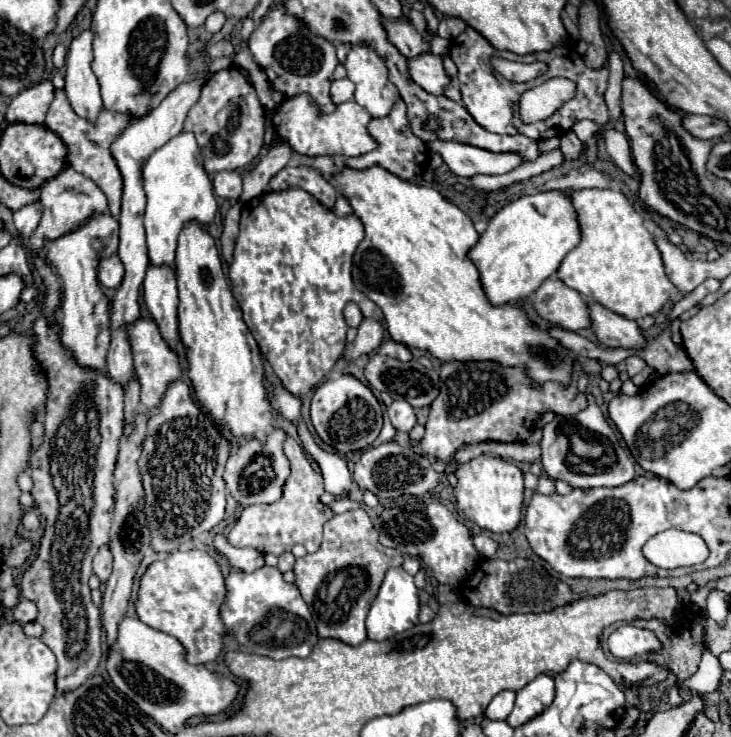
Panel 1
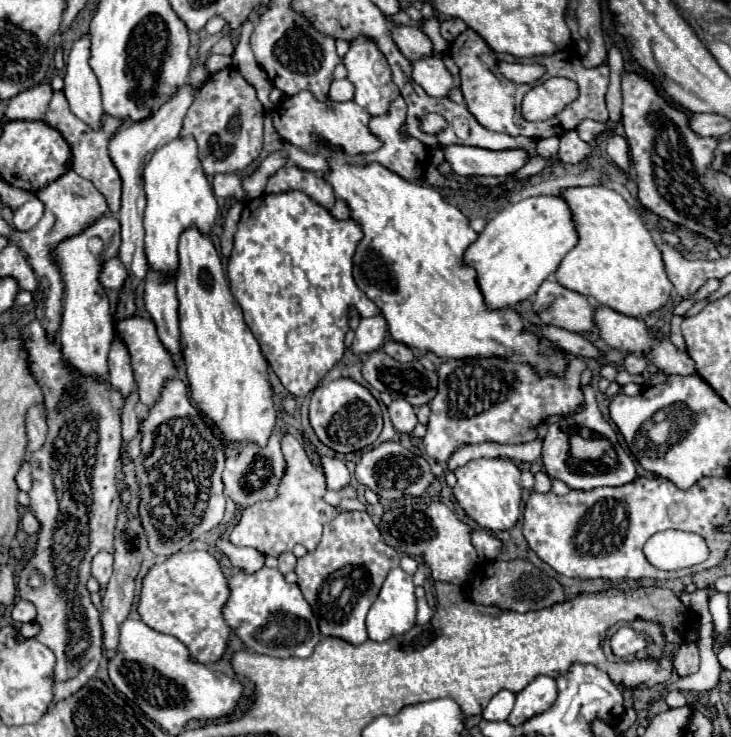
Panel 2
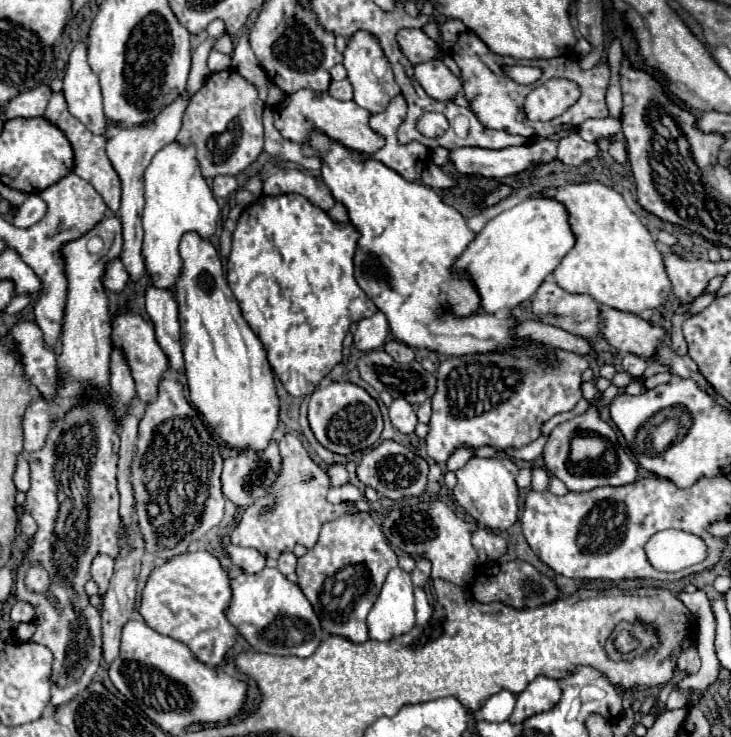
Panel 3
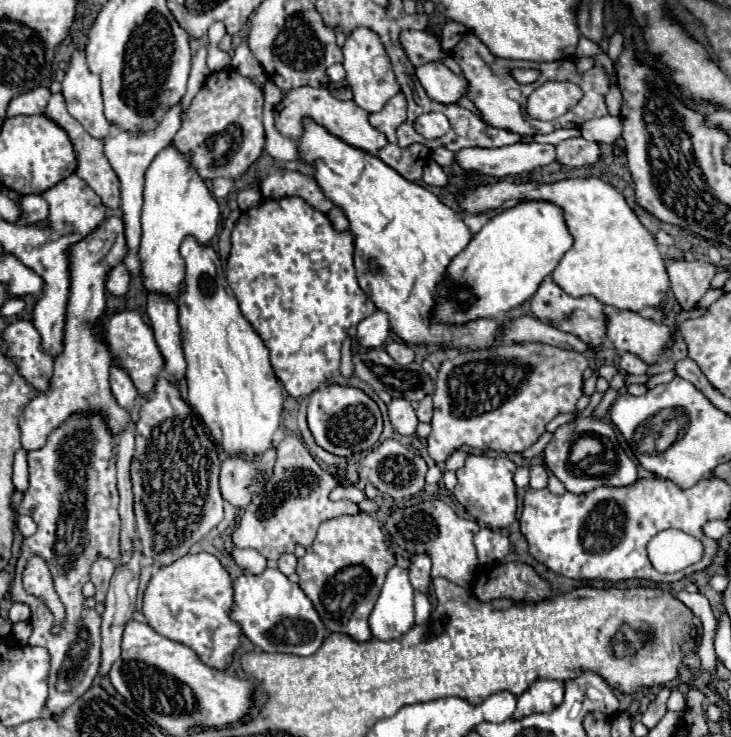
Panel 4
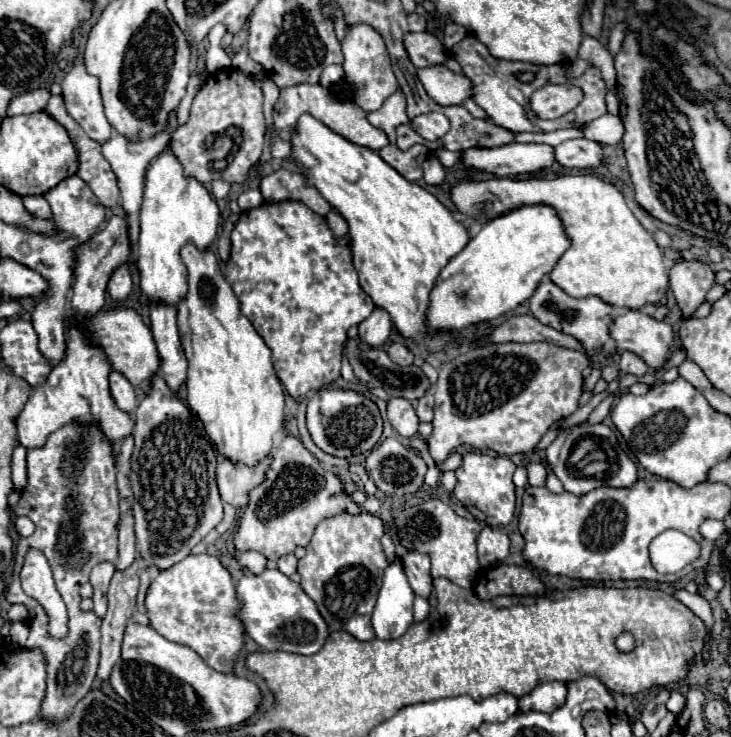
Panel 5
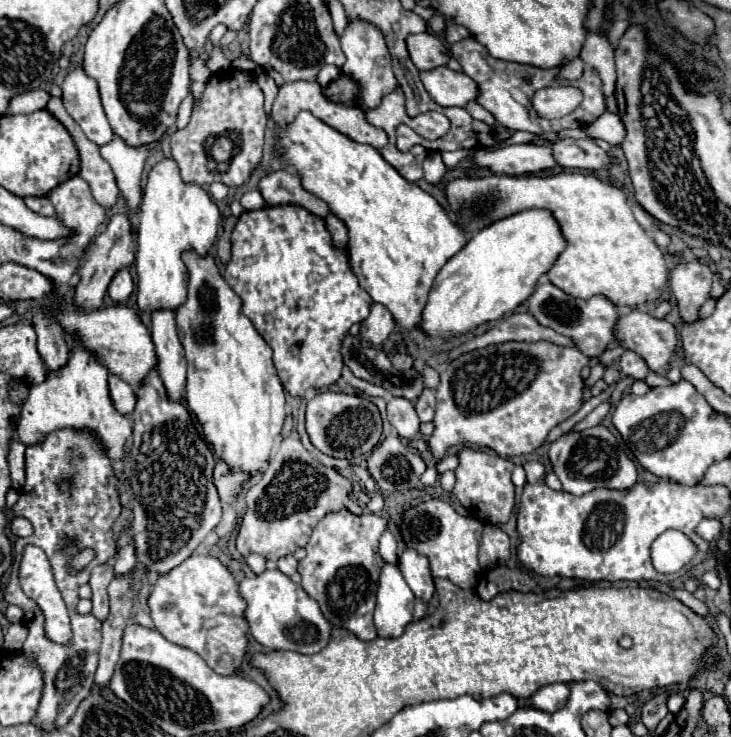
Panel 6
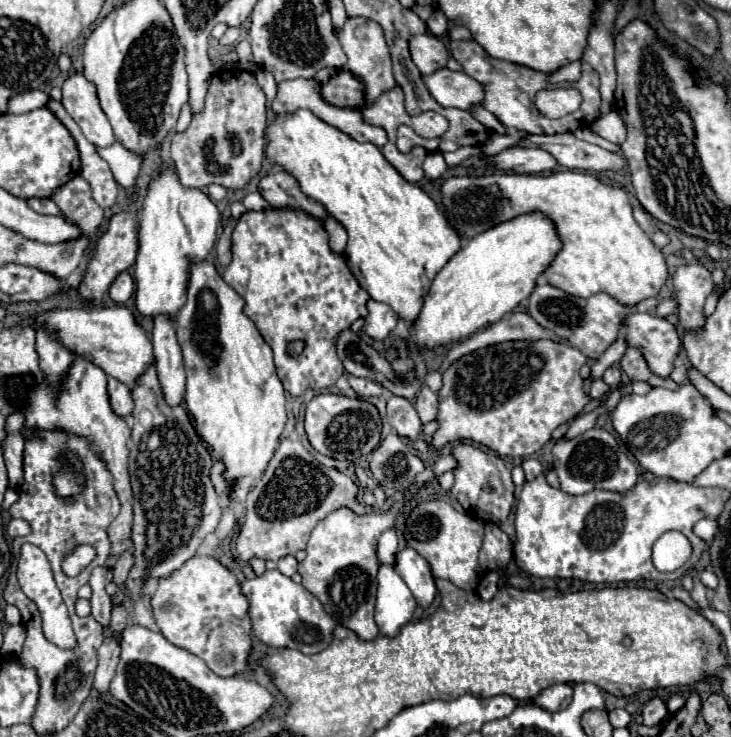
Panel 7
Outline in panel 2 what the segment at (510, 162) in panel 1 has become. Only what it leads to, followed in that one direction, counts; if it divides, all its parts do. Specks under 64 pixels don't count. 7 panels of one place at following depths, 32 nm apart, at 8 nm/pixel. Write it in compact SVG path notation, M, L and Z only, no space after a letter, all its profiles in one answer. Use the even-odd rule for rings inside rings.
M446 146L446 160L450 162L452 170L460 176L510 176L518 172L532 156L520 148L510 150L486 150L486 148L474 148L474 146Z

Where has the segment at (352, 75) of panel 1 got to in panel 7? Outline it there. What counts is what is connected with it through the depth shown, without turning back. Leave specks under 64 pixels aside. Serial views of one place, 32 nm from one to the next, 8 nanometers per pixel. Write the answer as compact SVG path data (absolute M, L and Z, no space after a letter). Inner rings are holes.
M360 16L348 18L346 24L338 32L338 40L348 56L348 62L344 64L344 68L350 70L352 74L360 76L366 86L366 102L372 102L382 92L396 86L394 76L392 76L392 62L390 62L388 44L384 40L384 30L380 28L380 24L376 24L374 20L364 20Z

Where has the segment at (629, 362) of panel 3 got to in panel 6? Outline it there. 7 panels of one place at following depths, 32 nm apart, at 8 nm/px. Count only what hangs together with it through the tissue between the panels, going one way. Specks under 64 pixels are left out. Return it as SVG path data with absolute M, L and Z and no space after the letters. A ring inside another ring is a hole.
M625 350L620 357L619 366L623 375L635 380L644 380L650 374L650 368L646 366L646 362L632 350Z

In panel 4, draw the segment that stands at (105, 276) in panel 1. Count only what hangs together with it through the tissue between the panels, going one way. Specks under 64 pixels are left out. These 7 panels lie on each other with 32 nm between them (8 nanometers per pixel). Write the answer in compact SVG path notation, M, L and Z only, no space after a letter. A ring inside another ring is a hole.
M116 264L110 270L108 280L106 280L106 290L116 298L126 296L126 292L130 290L130 272L128 268L124 268L124 264Z

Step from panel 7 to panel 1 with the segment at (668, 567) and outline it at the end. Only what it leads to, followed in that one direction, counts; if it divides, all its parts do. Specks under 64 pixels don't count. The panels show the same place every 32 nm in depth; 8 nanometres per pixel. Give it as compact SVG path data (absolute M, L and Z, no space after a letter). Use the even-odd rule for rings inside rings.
M664 530L644 544L644 556L658 568L694 566L708 558L708 546L696 534Z

